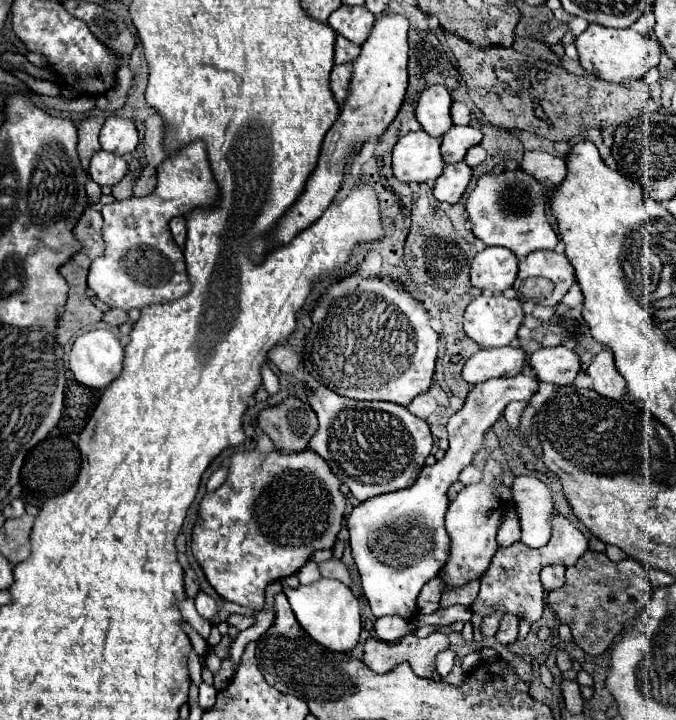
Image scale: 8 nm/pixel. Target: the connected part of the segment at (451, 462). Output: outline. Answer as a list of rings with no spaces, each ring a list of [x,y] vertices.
[[[518,373],[516,377],[500,377],[500,379],[488,379],[480,385],[476,385],[470,395],[466,397],[464,407],[454,413],[448,419],[448,439],[450,439],[450,449],[446,451],[444,459],[436,461],[436,465],[432,467],[424,467],[420,471],[420,477],[416,479],[416,483],[404,491],[394,491],[394,493],[384,493],[380,497],[372,497],[364,503],[360,503],[358,507],[352,509],[350,517],[348,517],[348,529],[350,529],[350,547],[354,549],[354,563],[360,571],[362,577],[362,589],[364,595],[370,603],[370,609],[376,617],[384,617],[384,615],[398,615],[406,621],[414,621],[414,617],[418,615],[418,593],[420,589],[440,573],[440,569],[444,567],[448,553],[450,553],[450,537],[444,529],[444,513],[448,509],[448,497],[446,491],[448,487],[458,479],[458,473],[472,463],[474,455],[478,453],[478,449],[482,447],[484,441],[484,433],[496,423],[496,419],[502,415],[504,407],[510,401],[528,401],[532,393],[536,393],[538,389],[538,379],[526,373]]]

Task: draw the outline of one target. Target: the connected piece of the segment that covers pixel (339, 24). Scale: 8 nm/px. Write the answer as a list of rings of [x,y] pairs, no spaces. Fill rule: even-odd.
[[[338,7],[330,17],[328,17],[328,25],[342,37],[350,39],[352,43],[362,45],[366,41],[366,37],[370,35],[370,29],[374,25],[374,15],[366,9],[366,7]]]

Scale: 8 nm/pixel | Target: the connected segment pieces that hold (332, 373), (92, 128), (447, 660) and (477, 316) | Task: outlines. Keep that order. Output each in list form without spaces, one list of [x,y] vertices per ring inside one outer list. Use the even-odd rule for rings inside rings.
[[[358,273],[326,289],[312,311],[312,329],[306,339],[304,365],[308,373],[330,391],[356,401],[390,401],[402,407],[432,385],[438,349],[438,333],[430,327],[426,309],[398,283],[364,279]],[[350,289],[364,289],[350,297]]]
[[[88,117],[78,125],[78,157],[84,171],[88,169],[92,155],[100,151],[98,135],[100,135],[102,123],[104,123],[104,117]]]
[[[450,649],[442,651],[440,655],[436,655],[436,659],[434,659],[434,671],[436,671],[436,675],[438,675],[438,677],[448,675],[448,673],[452,671],[454,659],[456,659],[456,653],[450,651]]]
[[[480,295],[464,313],[466,335],[484,349],[504,347],[516,337],[524,313],[520,299],[506,299],[504,295]]]

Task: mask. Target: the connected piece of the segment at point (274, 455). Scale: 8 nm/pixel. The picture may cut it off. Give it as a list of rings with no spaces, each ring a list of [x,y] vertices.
[[[258,451],[236,453],[230,457],[226,481],[200,501],[200,519],[192,531],[192,551],[220,597],[238,605],[262,609],[268,583],[298,573],[314,551],[334,547],[342,529],[344,507],[346,501],[340,493],[340,479],[314,451],[272,451],[268,455]]]

